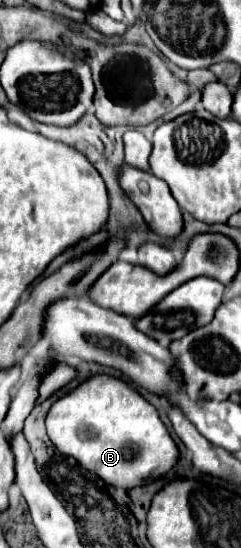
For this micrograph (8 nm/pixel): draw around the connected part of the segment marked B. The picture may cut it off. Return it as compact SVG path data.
M97 374L53 402L47 418L47 436L61 454L73 456L85 470L95 472L115 488L143 486L177 464L179 450L151 406L129 382Z

